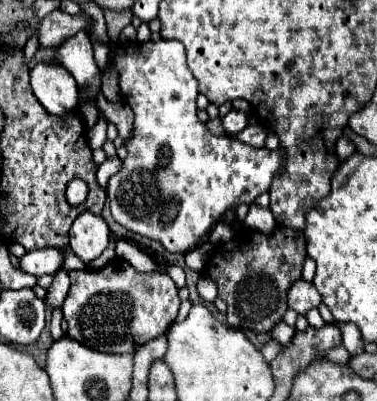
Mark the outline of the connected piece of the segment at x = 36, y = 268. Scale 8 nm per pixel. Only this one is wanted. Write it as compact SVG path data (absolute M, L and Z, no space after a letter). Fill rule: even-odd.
M44 247L38 251L28 251L20 259L20 267L26 273L32 273L36 277L46 273L56 273L60 269L60 263L64 263L64 251L56 247Z

